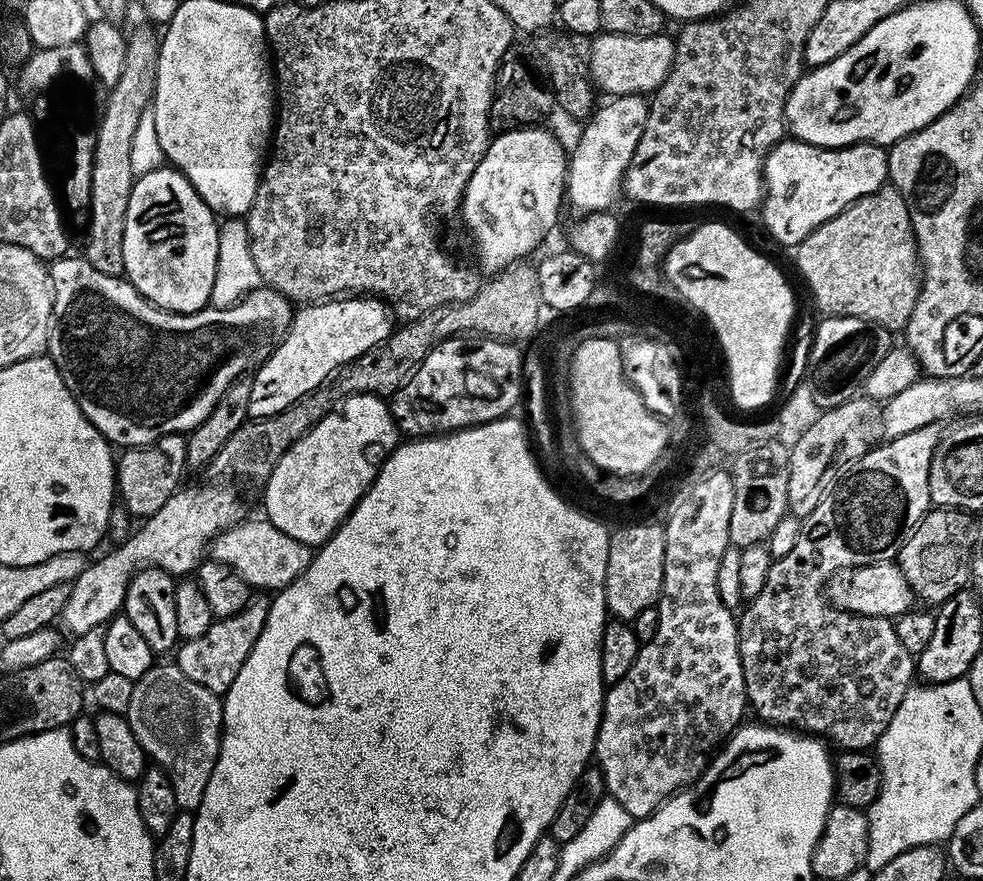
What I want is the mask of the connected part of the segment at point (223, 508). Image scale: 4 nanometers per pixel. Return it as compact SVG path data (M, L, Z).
M212 482L205 488L181 487L173 496L166 498L166 503L162 505L153 516L147 517L144 524L125 544L117 546L113 552L105 554L101 560L89 563L82 570L82 574L77 580L73 580L70 590L70 602L66 602L64 615L62 617L63 631L72 632L73 637L86 634L86 630L94 630L94 626L99 624L107 625L113 616L117 615L124 607L128 581L136 575L142 568L161 568L166 570L173 578L184 578L195 573L199 569L210 545L220 533L228 528L233 528L245 519L244 500L231 488L228 482Z

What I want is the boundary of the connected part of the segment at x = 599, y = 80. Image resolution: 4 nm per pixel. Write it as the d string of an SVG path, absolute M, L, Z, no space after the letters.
M600 34L591 41L592 49L586 52L586 71L595 87L609 97L652 94L662 86L666 74L670 74L676 41L671 35L623 36Z

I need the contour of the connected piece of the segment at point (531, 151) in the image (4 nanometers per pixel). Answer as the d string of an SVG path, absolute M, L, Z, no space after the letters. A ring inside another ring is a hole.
M533 126L531 128L515 128L509 132L502 132L493 135L488 141L488 149L482 158L482 162L478 162L478 166L474 170L474 174L470 174L470 182L464 191L464 198L460 201L459 215L464 216L464 224L472 231L472 240L476 243L476 256L480 259L479 267L485 273L495 274L502 272L506 268L512 267L513 264L528 258L528 255L547 238L552 232L552 227L556 224L556 219L560 216L560 203L563 205L566 200L566 177L568 174L569 157L566 155L566 148L556 141L556 136L552 132L547 132L547 127Z

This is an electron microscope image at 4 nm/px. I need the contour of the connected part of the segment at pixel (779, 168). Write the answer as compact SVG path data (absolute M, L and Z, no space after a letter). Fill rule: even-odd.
M785 138L780 143L769 148L768 156L764 159L764 198L762 201L762 213L764 212L764 228L777 240L780 244L789 244L795 246L813 232L818 226L825 224L830 218L834 218L838 214L842 214L842 210L846 210L854 202L858 202L862 198L866 198L866 194L874 194L874 190L885 187L888 180L888 154L881 145L862 143L849 144L846 148L820 148L817 144L808 144L804 140L795 138Z

